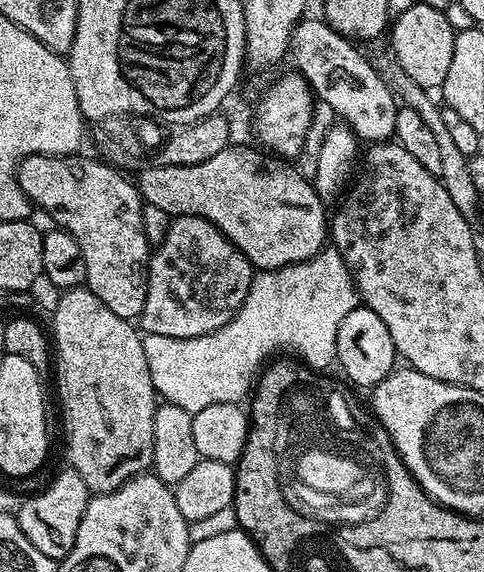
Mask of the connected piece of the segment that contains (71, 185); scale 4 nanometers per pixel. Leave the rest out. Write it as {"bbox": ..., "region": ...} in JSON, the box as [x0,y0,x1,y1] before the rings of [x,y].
{"bbox":[19,154,149,320],"region":[[[30,154],[19,164],[19,187],[36,207],[51,214],[56,227],[65,229],[77,240],[81,256],[85,260],[86,289],[91,290],[117,316],[128,320],[140,317],[145,308],[147,295],[147,268],[149,247],[143,231],[143,207],[145,205],[138,185],[122,178],[103,162],[90,162],[84,156],[56,156],[53,154]]]}

